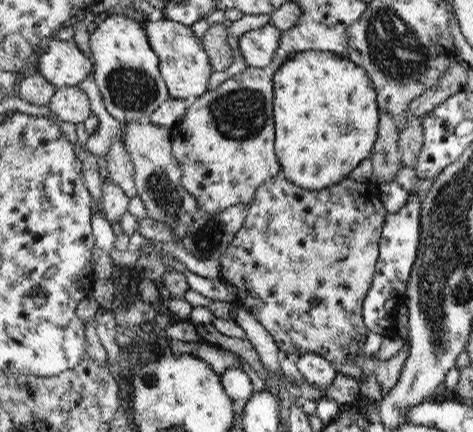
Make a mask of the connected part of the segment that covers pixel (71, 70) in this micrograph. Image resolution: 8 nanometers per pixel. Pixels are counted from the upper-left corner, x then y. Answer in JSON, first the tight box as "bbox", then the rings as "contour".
{"bbox":[36,37,96,88],"contour":[[[57,37],[47,42],[36,59],[39,73],[60,88],[81,86],[96,71],[94,59],[76,41],[62,41]]]}

